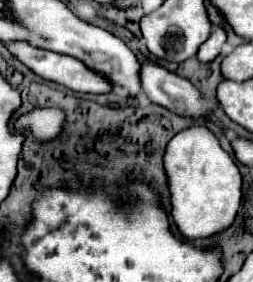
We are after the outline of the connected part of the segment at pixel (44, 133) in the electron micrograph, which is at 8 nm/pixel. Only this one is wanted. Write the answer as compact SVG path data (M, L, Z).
M36 108L32 114L22 116L16 122L18 130L30 130L40 142L52 140L56 134L60 134L64 124L64 112L54 108Z

